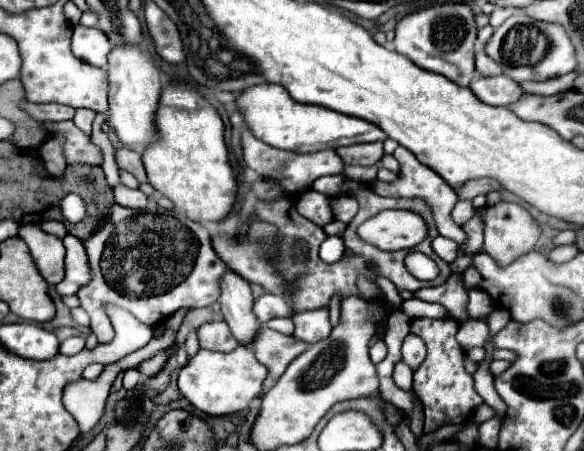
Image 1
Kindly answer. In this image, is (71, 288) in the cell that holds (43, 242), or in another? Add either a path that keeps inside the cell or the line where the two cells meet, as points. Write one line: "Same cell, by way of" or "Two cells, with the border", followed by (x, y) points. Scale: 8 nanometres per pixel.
Two cells, with the border (54, 286), (57, 283), (60, 283), (65, 276), (64, 260), (66, 257), (66, 249), (63, 245), (62, 238)

